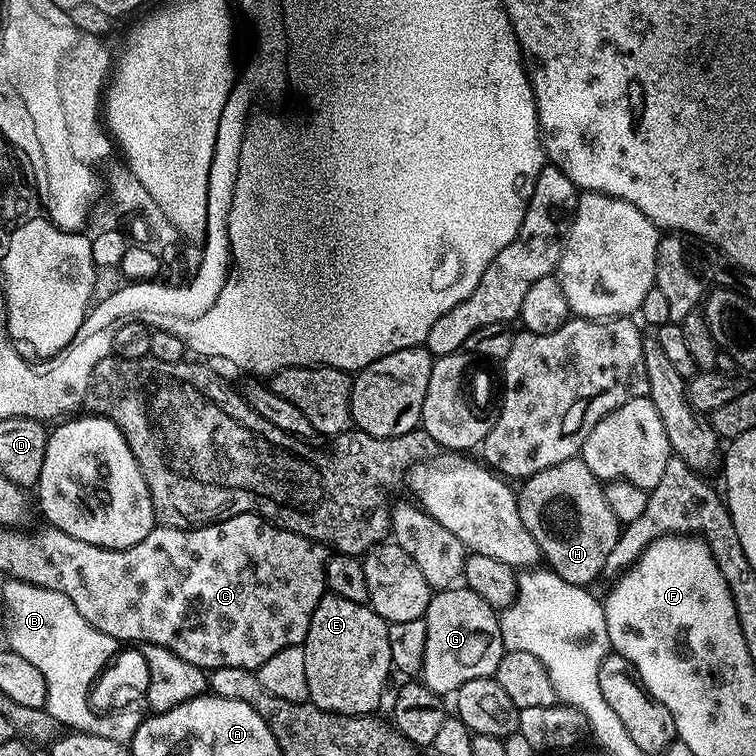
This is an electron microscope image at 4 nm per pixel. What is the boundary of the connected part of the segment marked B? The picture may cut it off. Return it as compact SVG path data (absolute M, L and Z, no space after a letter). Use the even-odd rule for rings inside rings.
M5 579L4 608L8 611L8 644L30 666L42 674L46 684L44 708L57 725L77 732L89 732L98 738L110 738L127 745L140 725L141 713L131 710L101 714L89 704L89 693L97 677L118 652L118 642L110 634L102 634L82 614L66 594L31 584L25 580Z

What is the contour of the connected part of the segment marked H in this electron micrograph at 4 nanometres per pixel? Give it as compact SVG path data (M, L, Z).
M573 458L527 477L521 484L524 485L518 488L516 497L518 514L522 518L522 526L526 526L526 530L540 548L543 563L566 582L581 586L591 585L591 580L598 579L600 571L607 566L622 531L620 520L614 518L610 505L606 502L602 481L592 473L590 466L586 466L583 458Z

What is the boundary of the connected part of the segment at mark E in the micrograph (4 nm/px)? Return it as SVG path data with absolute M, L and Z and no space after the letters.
M325 594L310 618L310 630L302 645L306 654L306 686L309 701L317 708L337 712L343 716L364 718L369 715L367 712L374 711L384 696L388 675L393 675L394 672L388 626L388 621L382 619L367 603L359 604L346 598Z

